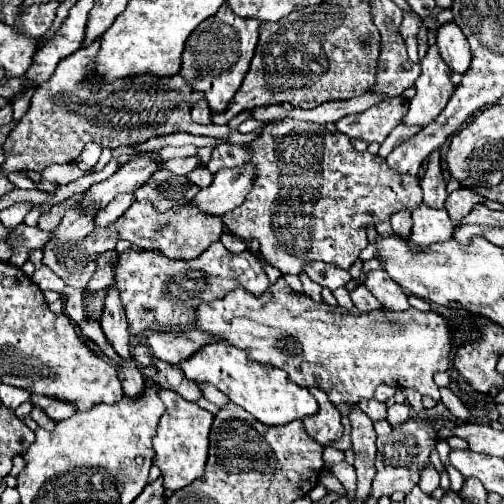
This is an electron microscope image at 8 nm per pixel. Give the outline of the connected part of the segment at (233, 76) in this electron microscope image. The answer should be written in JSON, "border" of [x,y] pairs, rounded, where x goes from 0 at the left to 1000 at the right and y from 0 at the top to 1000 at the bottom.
{"border":[[[452,8],[437,12],[429,36],[413,36],[381,75],[373,75],[373,91],[365,95],[365,131],[357,151],[393,183],[405,183],[421,222],[448,218],[452,202],[476,175],[484,147],[492,143],[496,119],[504,111],[504,95],[512,87],[512,56],[516,44],[508,36],[476,36],[460,24]]]}

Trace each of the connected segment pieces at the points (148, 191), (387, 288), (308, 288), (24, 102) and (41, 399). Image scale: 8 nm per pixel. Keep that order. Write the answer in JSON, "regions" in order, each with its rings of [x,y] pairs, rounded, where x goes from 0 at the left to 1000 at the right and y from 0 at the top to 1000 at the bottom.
{"regions":[[[[313,337],[294,357],[294,365],[278,369],[266,385],[270,397],[298,397],[310,417],[337,417],[381,397],[393,377],[397,373],[367,349],[333,337]]],[[[762,536],[730,540],[726,571],[750,591],[758,611],[766,611],[766,615],[813,615],[810,583],[794,567],[786,567],[786,560],[778,560],[778,552],[770,552],[770,544],[762,544]]],[[[595,544],[591,548],[595,552],[595,560],[599,560],[599,567],[603,567],[603,579],[623,595],[623,599],[639,599],[639,567],[635,563],[627,563],[627,560],[619,560],[607,544]]],[[[56,175],[48,187],[40,187],[40,194],[32,194],[32,202],[24,202],[24,214],[28,214],[28,242],[36,242],[44,234],[44,226],[56,218],[56,202],[60,202],[60,187],[67,183],[71,175]]],[[[63,782],[63,802],[83,810],[107,837],[127,833],[151,817],[151,806],[143,798],[127,798],[119,790],[99,790],[87,782]]]]}

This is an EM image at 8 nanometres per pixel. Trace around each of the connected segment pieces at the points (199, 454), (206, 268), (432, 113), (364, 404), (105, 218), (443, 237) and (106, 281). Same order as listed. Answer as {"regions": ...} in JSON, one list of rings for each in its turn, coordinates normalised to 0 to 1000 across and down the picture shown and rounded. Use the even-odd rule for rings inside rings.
{"regions":[[[[317,774],[317,790],[321,790],[329,813],[325,813],[325,821],[313,837],[310,861],[302,869],[302,877],[306,877],[302,881],[302,889],[306,889],[302,921],[310,921],[321,937],[325,972],[349,976],[405,940],[405,917],[413,905],[413,861],[417,861],[425,825],[417,817],[393,810],[389,798],[373,798],[341,774]]],[[[440,480],[421,484],[385,516],[345,516],[325,508],[317,496],[250,496],[234,508],[226,552],[226,571],[238,579],[262,667],[282,663],[286,655],[361,655],[357,647],[369,651],[385,643],[397,599],[444,591],[472,567],[516,587],[532,575],[536,560],[516,516],[500,500],[484,496],[476,504],[460,504],[440,488]]],[[[853,91],[833,123],[837,147],[821,167],[825,190],[813,198],[813,218],[802,230],[802,246],[849,250],[857,238],[873,230],[893,190],[901,187],[905,171],[893,159],[897,135],[869,107],[869,91]]],[[[718,790],[718,794],[710,798],[710,806],[734,825],[738,837],[766,829],[766,802],[762,802],[762,798],[750,798],[746,790],[738,790],[738,794],[722,794],[722,790]]],[[[234,385],[230,397],[222,397],[206,417],[194,421],[190,429],[190,448],[214,448],[222,440],[230,440],[254,413],[258,405],[266,401],[266,385]]],[[[833,405],[817,421],[817,437],[817,480],[825,480],[825,488],[853,488],[857,480],[885,480],[889,472],[897,472],[901,444],[881,413],[869,417]]],[[[214,524],[206,532],[194,532],[187,540],[187,548],[179,552],[179,560],[175,560],[175,575],[202,575],[202,571],[210,571],[210,567],[222,563],[222,552],[226,552],[222,524]]]]}

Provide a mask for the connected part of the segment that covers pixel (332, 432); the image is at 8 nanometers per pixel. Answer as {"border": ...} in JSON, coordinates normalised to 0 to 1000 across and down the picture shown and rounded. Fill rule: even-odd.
{"border":[[[615,774],[615,782],[627,790],[635,806],[635,821],[603,829],[603,849],[615,869],[623,869],[635,885],[655,885],[659,877],[679,869],[679,841],[675,841],[675,817],[663,810],[663,802],[651,794],[639,774]]]}

